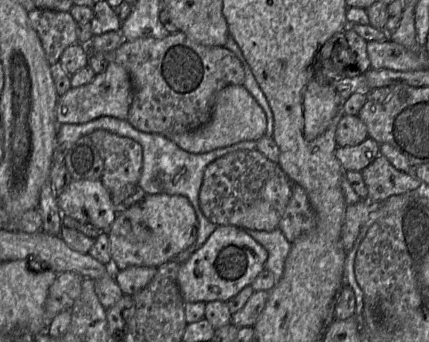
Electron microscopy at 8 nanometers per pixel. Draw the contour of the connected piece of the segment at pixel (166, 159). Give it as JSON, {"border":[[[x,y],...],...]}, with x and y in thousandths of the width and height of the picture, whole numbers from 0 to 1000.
{"border":[[[245,339],[193,363],[140,363],[133,389],[131,430],[124,447],[124,480],[147,477],[154,450],[182,406],[193,398],[210,395],[228,377],[249,380],[277,398],[301,401],[329,424],[333,439],[333,477],[329,515],[319,541],[343,567],[422,570],[443,588],[455,614],[462,646],[459,696],[450,713],[455,719],[455,734],[480,708],[508,661],[476,632],[464,602],[464,558],[483,482],[545,442],[599,436],[599,412],[564,412],[538,427],[508,433],[480,447],[441,447],[422,436],[392,401],[373,392],[324,383],[315,377],[296,348],[289,351]]]}

